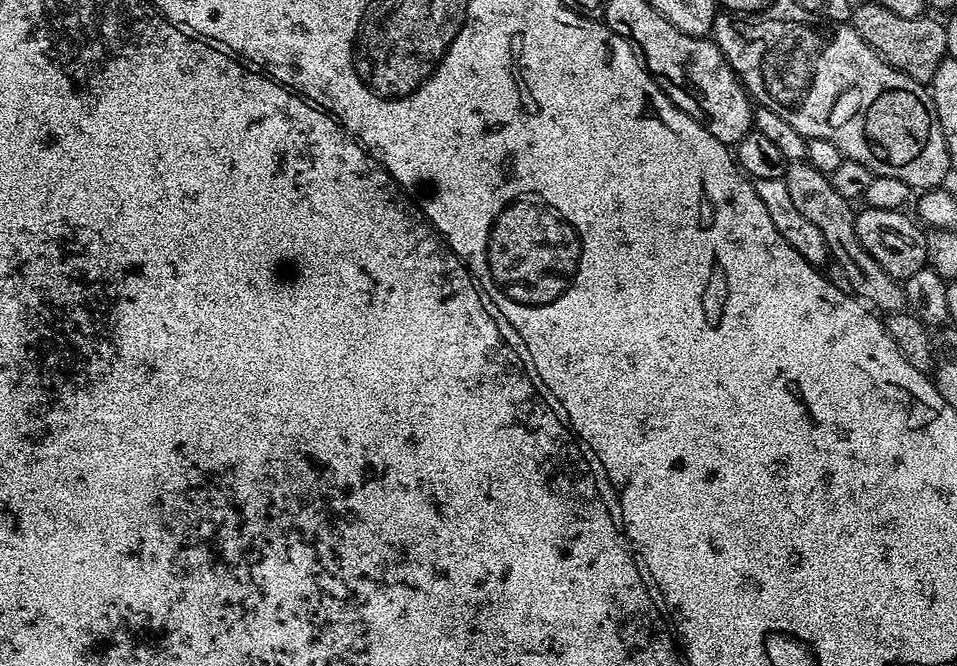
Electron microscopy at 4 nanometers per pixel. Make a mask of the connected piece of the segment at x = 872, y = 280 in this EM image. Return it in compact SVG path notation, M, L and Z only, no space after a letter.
M806 160L791 161L785 167L783 180L786 182L786 190L789 191L797 211L818 227L826 238L829 257L834 264L836 260L837 266L848 275L847 287L861 301L867 302L881 313L903 313L906 308L903 283L893 280L890 274L886 274L886 270L882 270L882 266L878 266L878 262L874 262L874 258L870 258L870 254L866 254L866 250L858 242L856 212L851 201L842 198L833 189L831 179L825 173L814 170L812 164Z

